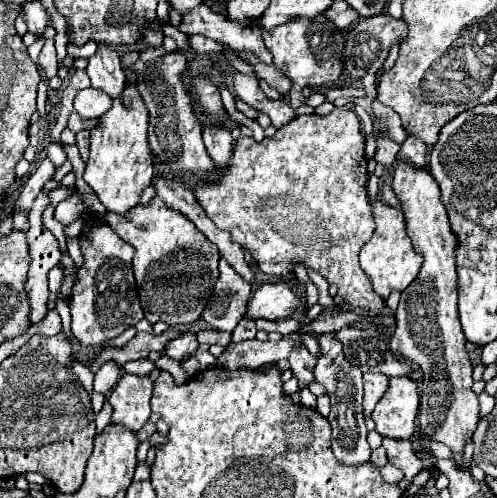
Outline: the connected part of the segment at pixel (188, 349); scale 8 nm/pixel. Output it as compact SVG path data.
M184 332L178 338L170 340L166 346L166 356L174 358L174 360L182 360L188 354L194 354L198 348L196 344L196 334L194 332Z

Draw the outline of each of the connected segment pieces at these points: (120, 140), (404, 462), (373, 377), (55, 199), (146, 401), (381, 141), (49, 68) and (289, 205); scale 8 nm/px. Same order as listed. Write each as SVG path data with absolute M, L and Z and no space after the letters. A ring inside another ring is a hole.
M126 72L128 86L122 100L114 100L112 108L100 118L100 128L94 128L90 138L90 158L86 162L84 180L96 192L108 212L126 216L140 204L140 194L152 184L154 166L148 148L148 110L136 92L136 76ZM130 104L130 108L126 108Z
M384 438L382 446L388 452L388 462L396 464L398 468L402 468L408 482L412 482L414 476L424 468L424 464L418 458L418 452L414 450L414 446L412 446L410 440L400 442L400 440L388 440L388 438Z
M364 374L364 416L370 416L374 406L378 404L378 400L384 396L384 392L388 390L388 376L384 374Z
M60 186L60 188L52 190L52 196L50 196L50 204L52 204L52 206L56 206L58 202L62 202L62 200L70 198L74 192L76 192L76 186L70 186L70 188L66 188L66 186Z
M124 374L108 396L108 402L114 406L112 422L128 430L140 430L150 418L150 396L150 376Z
M378 134L376 136L376 142L378 142L378 150L376 150L376 162L380 162L382 166L392 166L396 162L396 154L400 150L400 144L396 144L394 140L390 140L388 136L382 136Z
M46 40L42 52L40 52L40 64L42 68L46 70L46 76L48 78L54 78L56 76L56 70L58 70L58 62L56 62L56 50L54 50L54 42L52 40Z
M334 108L328 116L296 116L272 138L264 138L262 142L240 136L234 142L232 158L224 166L224 172L218 178L198 180L192 186L192 192L210 220L220 230L228 230L232 238L252 254L256 266L264 274L284 278L294 272L296 264L304 264L322 274L328 284L336 284L338 296L350 306L364 308L378 316L384 310L384 300L372 292L368 278L364 278L358 264L360 248L374 234L372 204L366 194L366 166L364 132L358 116L348 108Z

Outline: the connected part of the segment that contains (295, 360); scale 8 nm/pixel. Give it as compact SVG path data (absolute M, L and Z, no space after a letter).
M298 348L292 352L292 356L288 358L290 362L290 370L292 376L298 380L298 390L308 388L316 378L312 374L314 366L316 366L316 358L306 350L306 348Z

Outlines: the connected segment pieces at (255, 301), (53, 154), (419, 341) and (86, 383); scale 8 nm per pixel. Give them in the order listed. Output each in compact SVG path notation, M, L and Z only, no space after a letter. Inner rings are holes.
M278 282L278 284L262 284L246 310L246 318L248 320L282 320L288 318L300 304L300 296L296 294L296 290L286 284L286 282Z
M50 144L48 148L48 158L56 164L64 164L66 162L66 152L64 152L64 144Z
M396 164L392 188L404 214L406 232L424 256L418 278L402 292L396 310L396 332L390 348L394 354L418 364L424 372L420 386L420 430L426 438L446 444L454 452L454 462L462 458L466 440L478 424L478 396L472 392L472 364L466 338L458 320L457 272L454 268L456 236L450 230L448 214L440 204L440 188L428 172L412 172L406 164Z
M73 359L72 367L74 372L77 374L85 390L89 394L91 394L94 391L93 390L94 375L90 372L90 369L88 366L81 366L81 365L88 365L88 363L81 363L76 359Z

